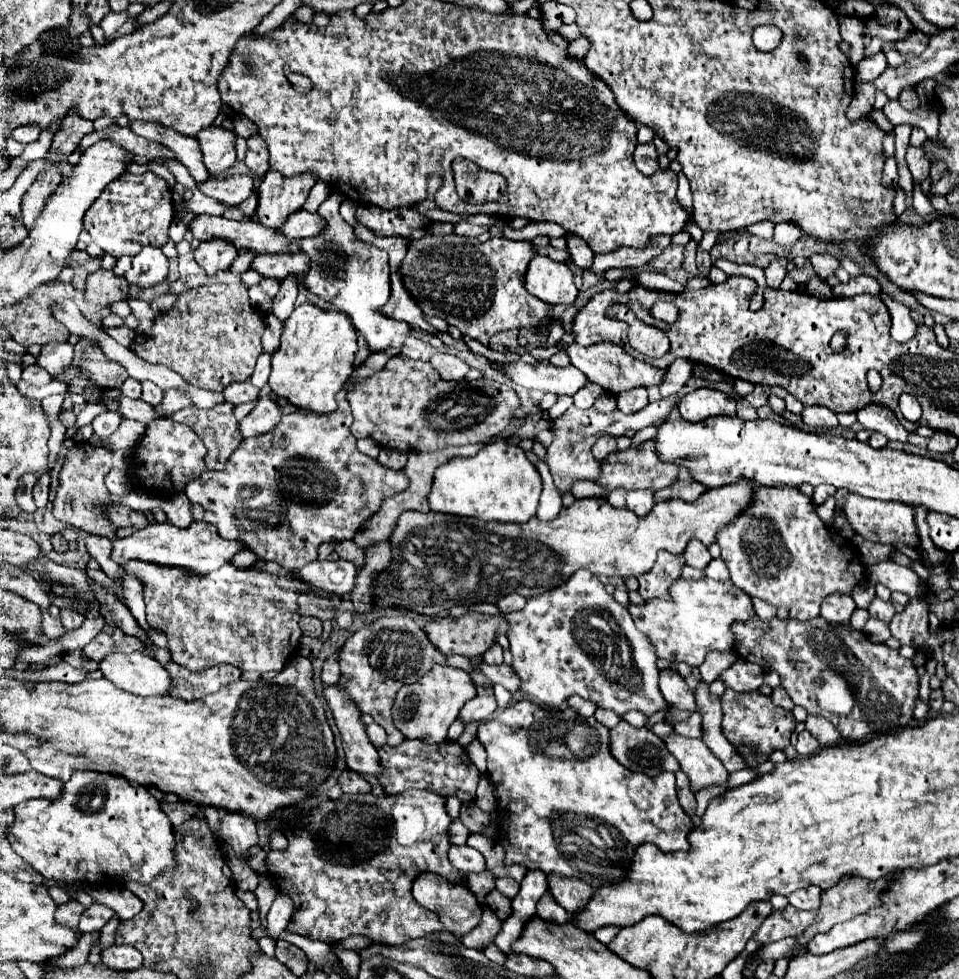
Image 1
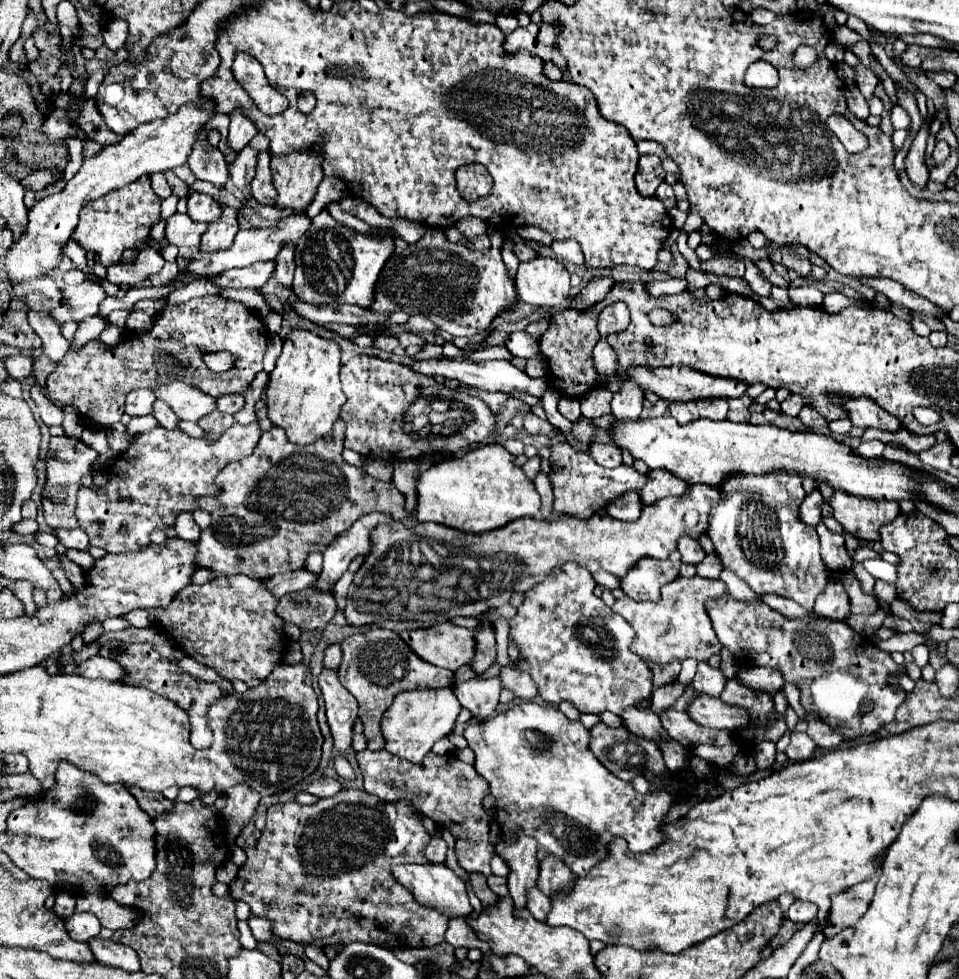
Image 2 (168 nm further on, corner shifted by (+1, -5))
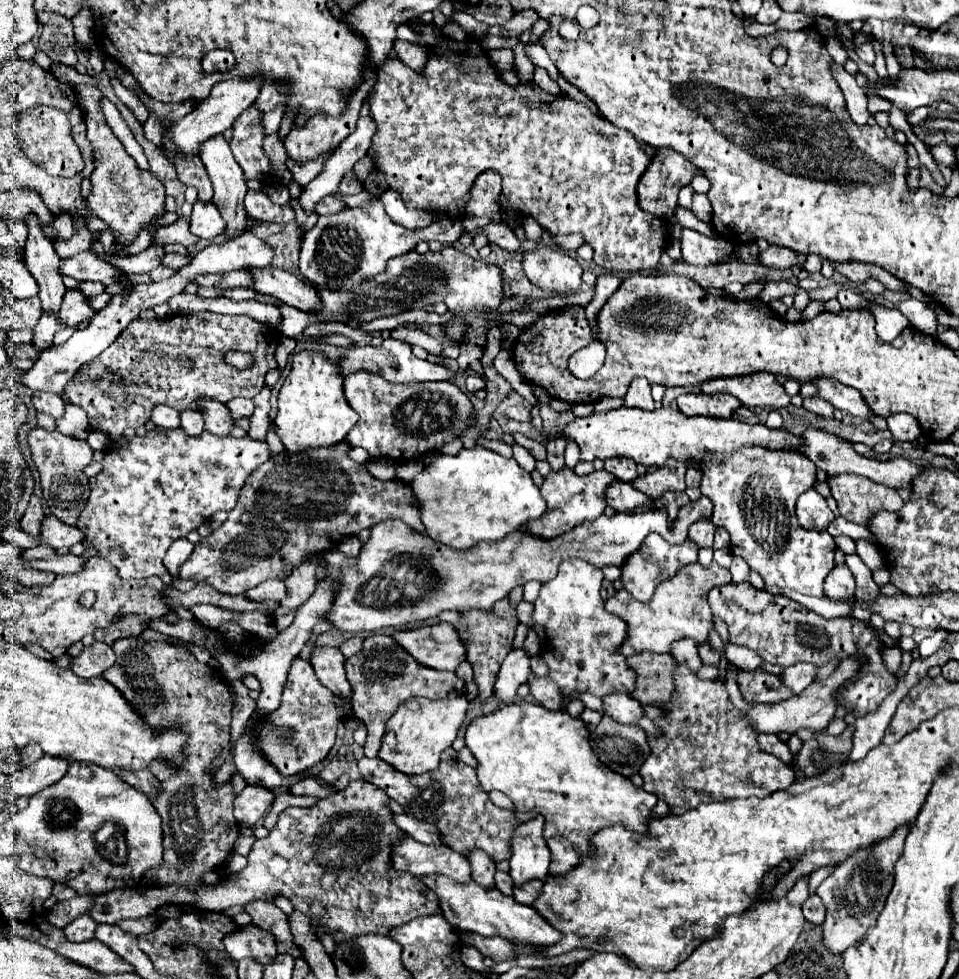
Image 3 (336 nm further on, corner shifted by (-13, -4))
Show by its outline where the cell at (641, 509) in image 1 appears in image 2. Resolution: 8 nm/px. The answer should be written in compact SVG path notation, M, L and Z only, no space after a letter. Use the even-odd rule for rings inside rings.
M638 492L622 494L614 502L610 502L610 506L606 506L606 512L608 512L608 516L612 516L616 520L636 520L642 512Z

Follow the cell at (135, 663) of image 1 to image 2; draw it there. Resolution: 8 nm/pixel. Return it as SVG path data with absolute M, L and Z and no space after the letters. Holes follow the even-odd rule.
M102 656L88 658L76 668L76 672L84 678L104 678L110 682L122 680L122 666L118 666L118 662L114 662L112 658L102 658Z

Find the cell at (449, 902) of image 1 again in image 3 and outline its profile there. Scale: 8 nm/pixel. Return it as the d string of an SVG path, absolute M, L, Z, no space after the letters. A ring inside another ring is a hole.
M412 837L398 841L392 849L392 865L396 871L408 871L418 879L430 875L446 875L458 883L470 883L470 863L452 849L438 849L432 845L422 845Z

